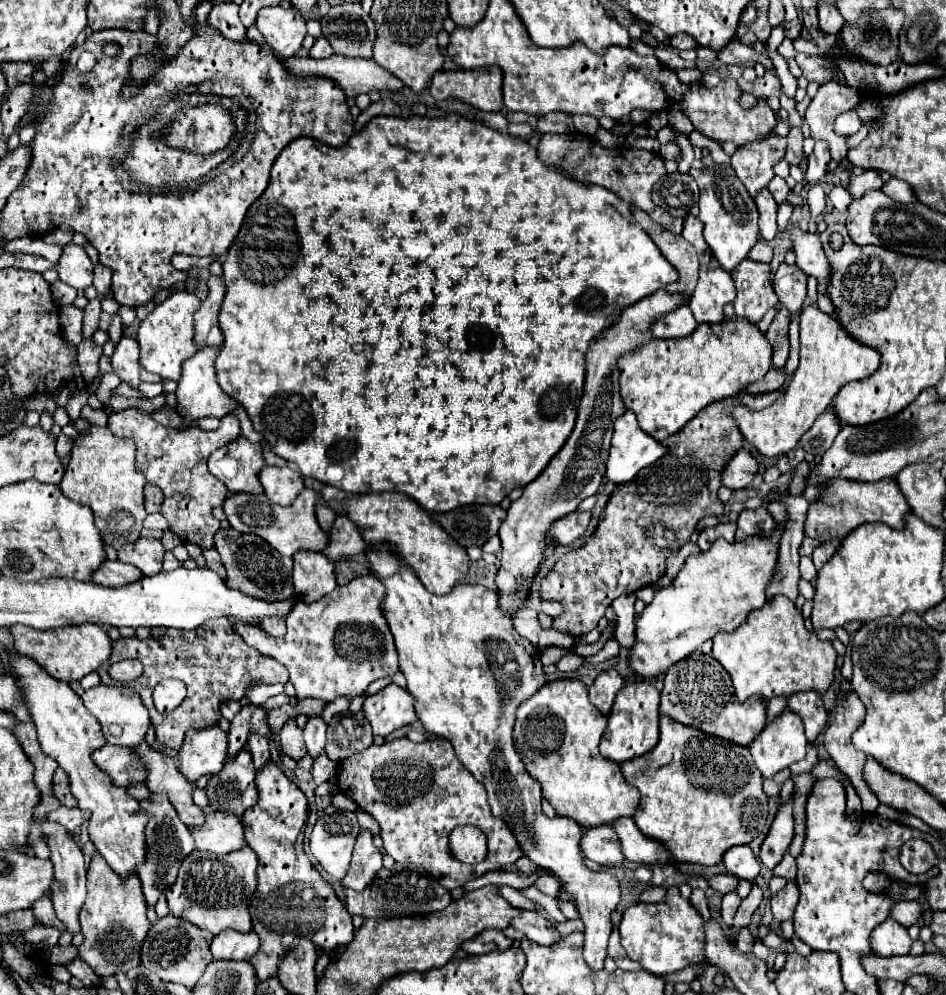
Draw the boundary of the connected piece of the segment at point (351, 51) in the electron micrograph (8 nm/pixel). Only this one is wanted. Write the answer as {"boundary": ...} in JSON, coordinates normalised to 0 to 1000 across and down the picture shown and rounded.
{"boundary":[[[364,3],[364,5],[351,7],[347,11],[347,15],[340,17],[340,33],[349,41],[355,55],[383,57],[383,59],[393,57],[393,47],[395,47],[395,41],[397,41],[395,21],[391,19],[389,13],[385,13],[381,3]]]}

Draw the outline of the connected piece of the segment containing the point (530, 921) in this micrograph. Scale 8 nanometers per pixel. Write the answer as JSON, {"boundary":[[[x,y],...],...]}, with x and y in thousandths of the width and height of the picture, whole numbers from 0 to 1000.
{"boundary":[[[550,914],[550,922],[543,922],[539,930],[569,950],[586,950],[592,946],[592,938],[586,934],[586,930],[567,916]]]}

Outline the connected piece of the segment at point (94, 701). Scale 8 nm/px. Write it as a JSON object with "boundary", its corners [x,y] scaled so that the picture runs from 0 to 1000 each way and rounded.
{"boundary":[[[104,688],[97,690],[93,694],[89,694],[87,698],[89,711],[95,715],[95,719],[99,719],[104,723],[104,727],[108,729],[108,739],[112,743],[112,747],[116,749],[127,749],[127,751],[140,751],[144,747],[148,747],[159,731],[159,721],[156,721],[156,713],[152,711],[148,698],[131,688]]]}

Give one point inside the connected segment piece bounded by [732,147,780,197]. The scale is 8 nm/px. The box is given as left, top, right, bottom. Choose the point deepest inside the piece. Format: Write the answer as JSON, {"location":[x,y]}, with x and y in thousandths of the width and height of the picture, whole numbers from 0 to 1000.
{"location":[798,175]}

